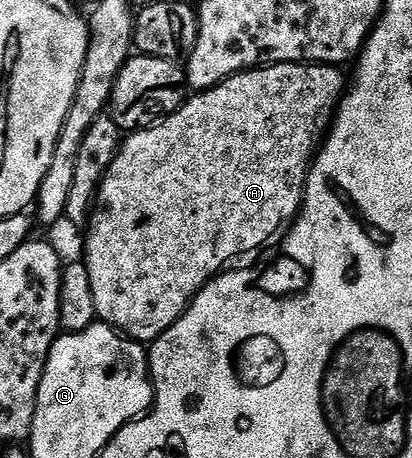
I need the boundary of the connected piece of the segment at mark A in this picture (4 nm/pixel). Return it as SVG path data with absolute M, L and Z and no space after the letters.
M279 63L278 65L263 65L259 69L248 69L245 73L237 73L233 77L227 78L227 80L216 85L213 89L206 89L204 91L197 91L192 94L186 100L183 108L179 111L175 111L164 121L151 126L149 129L139 129L130 132L128 136L121 142L121 150L117 152L117 158L111 163L111 167L106 171L105 177L101 181L101 188L97 191L97 200L95 202L95 208L91 214L91 220L87 226L87 232L89 232L89 238L85 241L85 257L83 257L83 264L87 267L87 271L91 275L91 291L95 294L95 311L98 318L104 324L113 326L118 333L142 343L152 343L161 337L177 322L185 310L189 308L190 301L196 297L202 287L209 284L214 277L218 276L226 267L232 266L233 260L236 257L241 257L244 253L253 253L260 245L265 245L277 232L282 232L281 224L292 222L294 218L300 214L301 203L305 200L305 181L309 177L309 166L313 163L315 156L315 150L319 145L319 137L317 141L317 128L320 127L321 121L325 124L325 127L332 126L333 118L337 111L337 106L341 103L341 98L345 96L347 92L347 77L344 77L342 70L336 65L300 65L299 63Z

